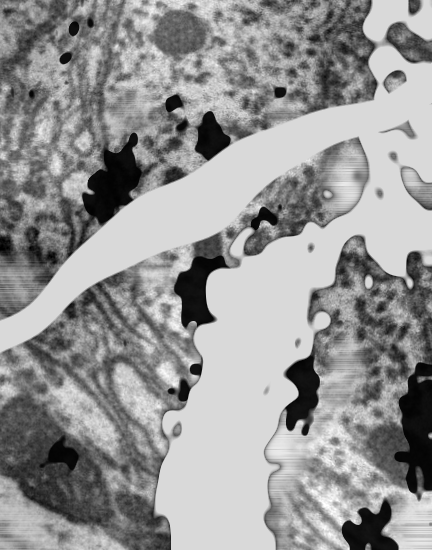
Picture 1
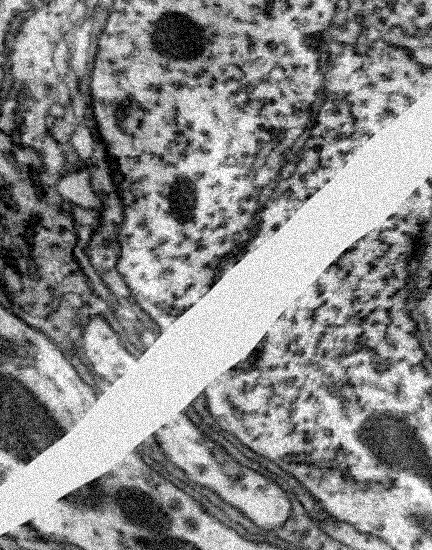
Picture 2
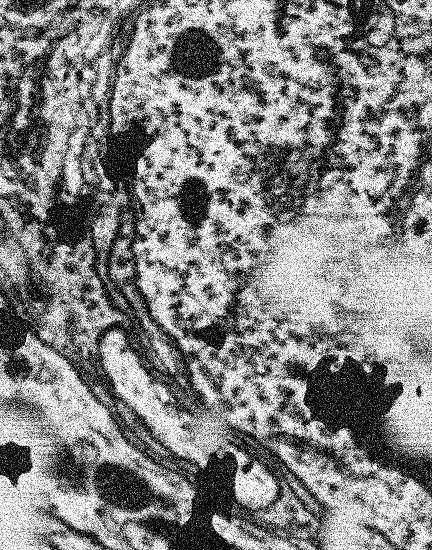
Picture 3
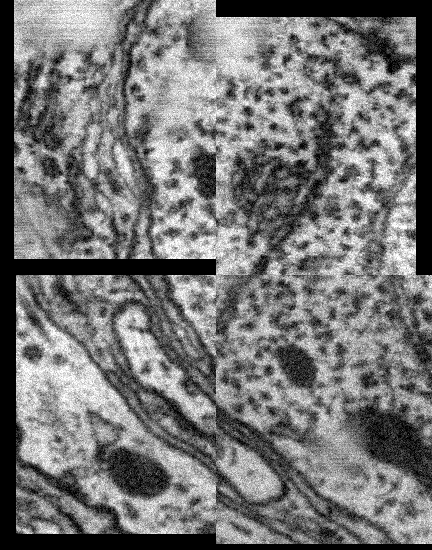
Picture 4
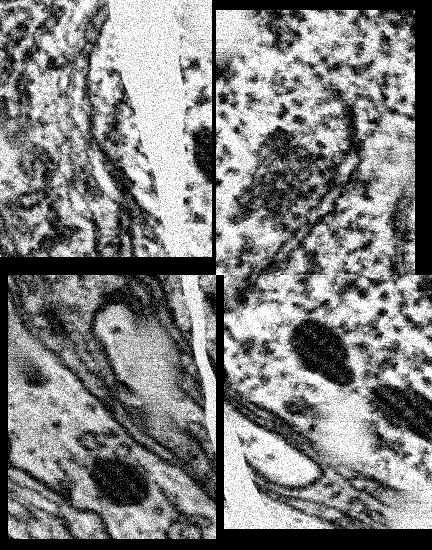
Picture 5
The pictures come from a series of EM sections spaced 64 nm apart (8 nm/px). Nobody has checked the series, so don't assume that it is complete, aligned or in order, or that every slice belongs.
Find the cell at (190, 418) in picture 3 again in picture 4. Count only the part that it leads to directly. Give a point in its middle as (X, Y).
(245, 470)

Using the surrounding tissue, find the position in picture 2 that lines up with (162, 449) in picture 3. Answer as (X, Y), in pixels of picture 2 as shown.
(183, 474)

